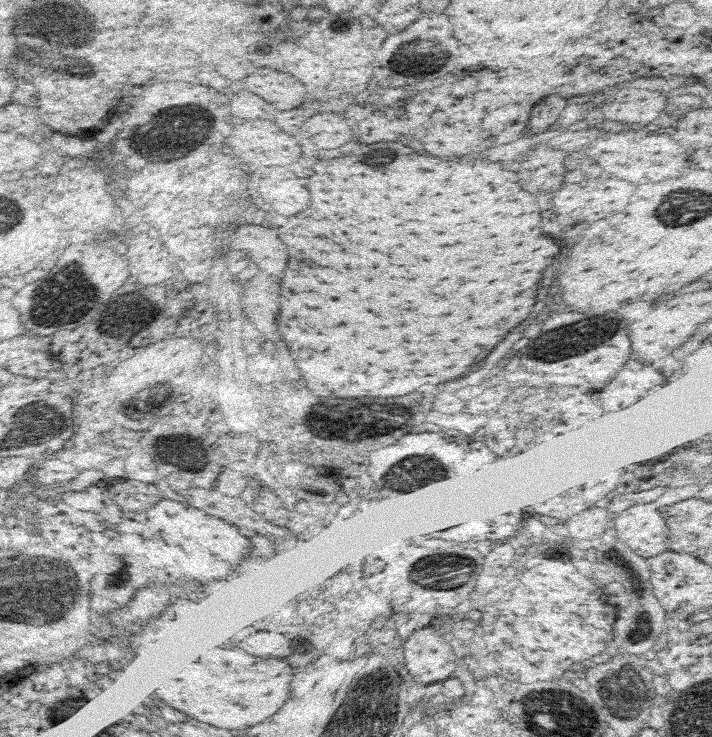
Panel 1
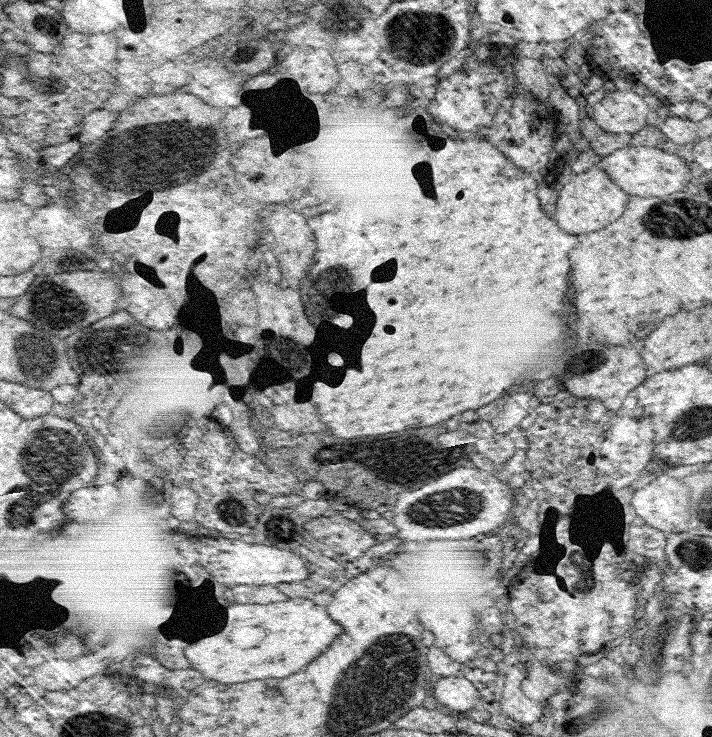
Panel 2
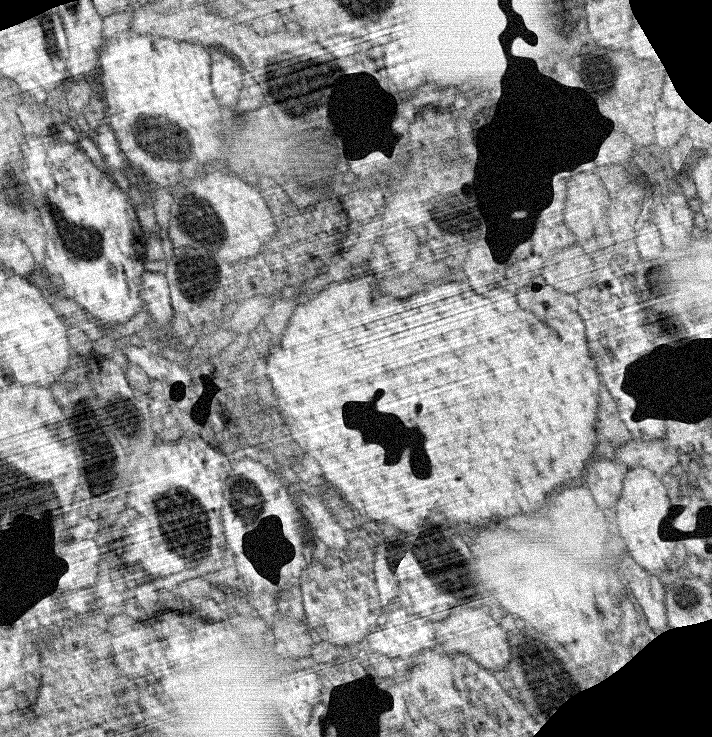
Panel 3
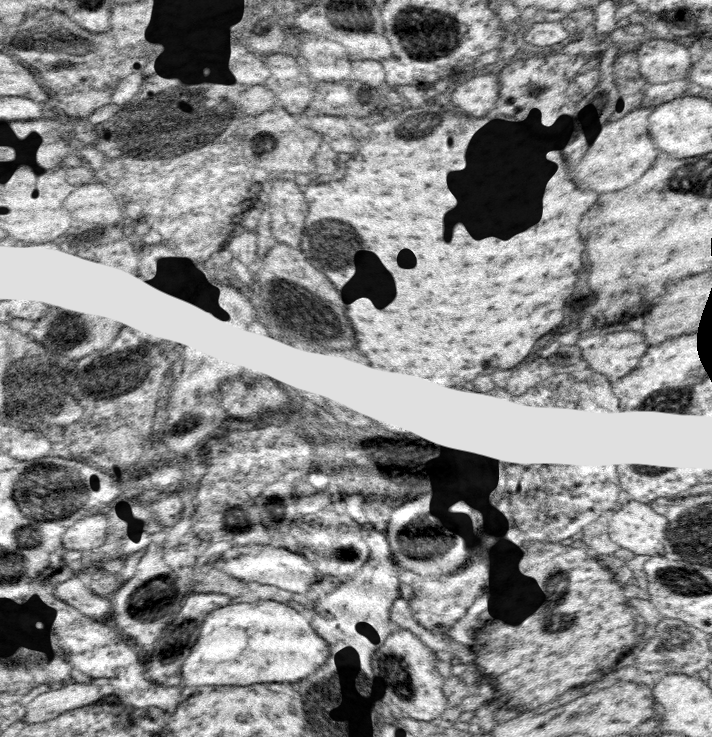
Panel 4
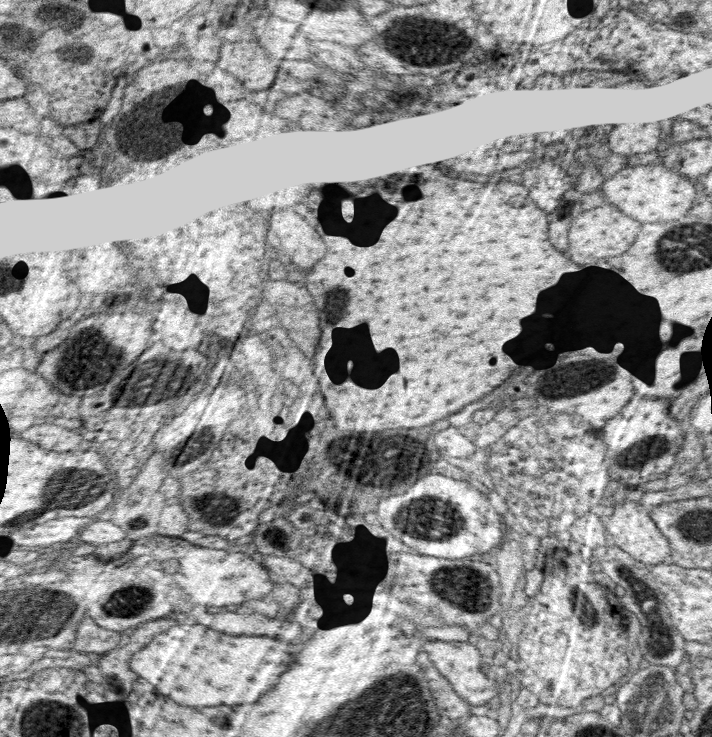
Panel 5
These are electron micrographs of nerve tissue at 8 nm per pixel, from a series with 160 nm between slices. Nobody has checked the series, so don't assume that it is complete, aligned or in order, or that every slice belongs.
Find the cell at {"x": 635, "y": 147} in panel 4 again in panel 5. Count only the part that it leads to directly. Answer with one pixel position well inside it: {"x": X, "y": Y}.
{"x": 604, "y": 232}

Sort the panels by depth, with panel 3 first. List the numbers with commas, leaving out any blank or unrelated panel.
3, 1, 5, 2, 4

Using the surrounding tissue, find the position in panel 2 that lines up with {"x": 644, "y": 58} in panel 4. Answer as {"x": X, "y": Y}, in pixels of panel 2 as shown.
{"x": 610, "y": 103}

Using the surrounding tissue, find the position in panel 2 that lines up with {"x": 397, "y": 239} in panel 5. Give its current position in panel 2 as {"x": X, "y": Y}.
{"x": 389, "y": 229}

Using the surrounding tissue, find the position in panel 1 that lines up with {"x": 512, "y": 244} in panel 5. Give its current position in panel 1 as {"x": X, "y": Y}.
{"x": 501, "y": 216}

